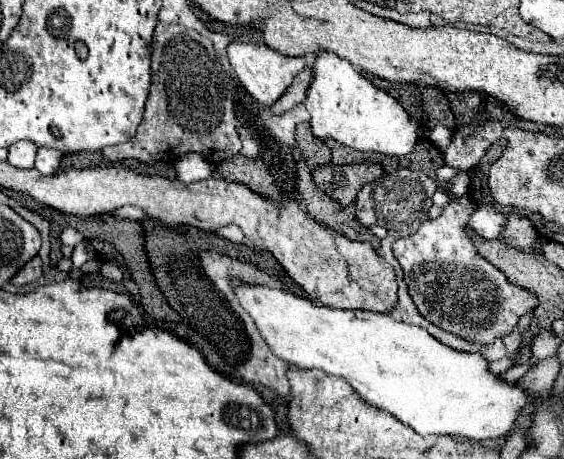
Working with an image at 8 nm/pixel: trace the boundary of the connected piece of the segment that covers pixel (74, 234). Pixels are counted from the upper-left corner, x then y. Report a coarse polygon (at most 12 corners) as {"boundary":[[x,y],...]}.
{"boundary":[[71,227],[63,229],[61,243],[75,247],[83,235]]}

